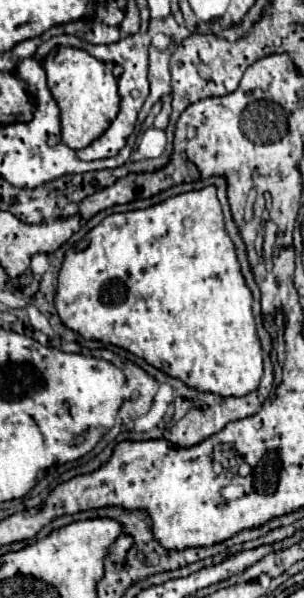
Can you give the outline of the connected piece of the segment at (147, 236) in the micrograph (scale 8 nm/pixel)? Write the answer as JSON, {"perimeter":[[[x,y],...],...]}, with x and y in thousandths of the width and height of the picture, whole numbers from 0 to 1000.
{"perimeter":[[[707,313],[595,323],[523,343],[484,346],[484,349],[424,353],[424,356],[372,356],[286,390],[286,403],[293,403],[293,410],[280,416],[253,420],[240,413],[214,423],[214,433],[207,433],[207,443],[194,453],[181,517],[201,530],[201,537],[234,554],[260,557],[280,567],[313,567],[313,570],[385,577],[385,580],[477,600],[490,610],[536,620],[543,627],[576,630],[589,637],[602,637],[609,644],[628,644],[635,651],[655,651],[674,657],[707,657],[707,661],[734,661],[734,664],[793,664],[852,647],[852,634],[865,624],[865,597],[859,597],[859,574],[839,557],[839,537],[832,537],[832,523],[826,523],[826,487],[813,483],[806,467],[793,460],[766,406],[760,406],[753,393],[740,390],[734,356],[727,356],[727,343],[707,326]]]}

